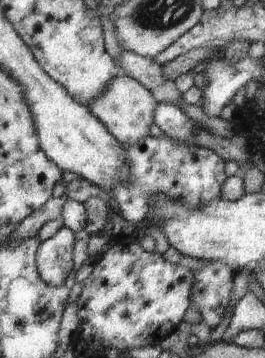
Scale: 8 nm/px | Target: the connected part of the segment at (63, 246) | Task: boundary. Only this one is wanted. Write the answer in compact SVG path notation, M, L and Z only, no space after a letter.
M63 226L53 238L40 243L39 274L47 284L60 287L75 268L75 233Z

